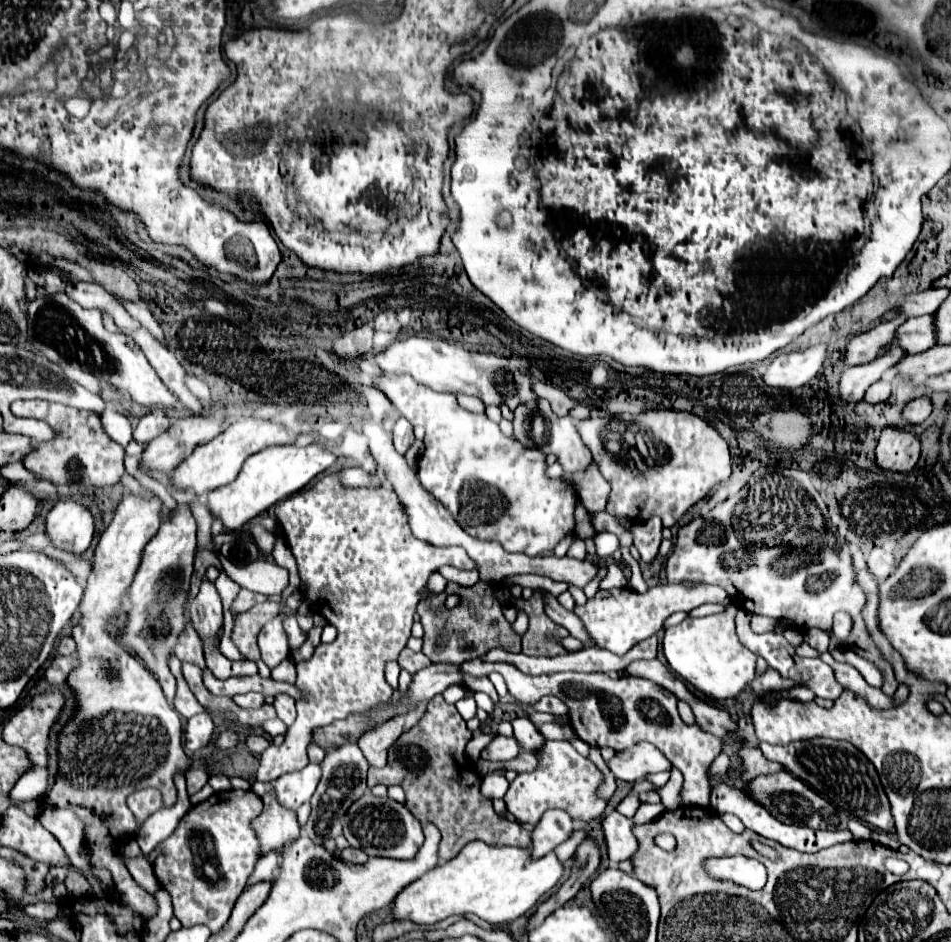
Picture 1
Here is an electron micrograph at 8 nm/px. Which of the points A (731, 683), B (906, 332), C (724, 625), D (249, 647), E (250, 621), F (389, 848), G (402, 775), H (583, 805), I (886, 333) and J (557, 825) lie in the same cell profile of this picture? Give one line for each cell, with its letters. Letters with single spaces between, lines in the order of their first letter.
A C
B
D E
F
G
H
I
J

